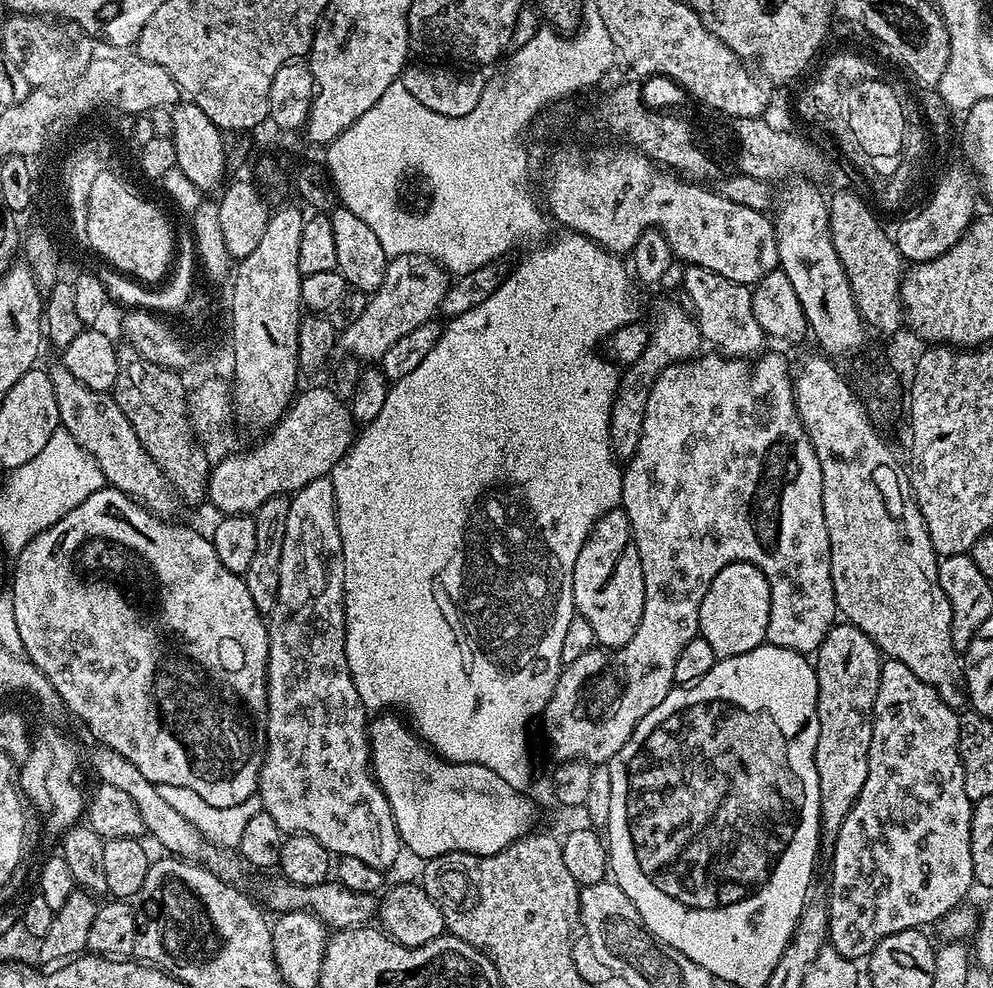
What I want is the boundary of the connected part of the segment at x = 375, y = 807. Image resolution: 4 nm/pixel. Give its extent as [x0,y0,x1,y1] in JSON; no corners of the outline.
[258,476,402,870]

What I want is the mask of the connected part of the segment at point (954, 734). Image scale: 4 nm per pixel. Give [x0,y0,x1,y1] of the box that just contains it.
[826,659,974,962]

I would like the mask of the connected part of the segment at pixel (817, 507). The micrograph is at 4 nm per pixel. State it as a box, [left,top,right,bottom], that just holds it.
[542,351,838,766]

